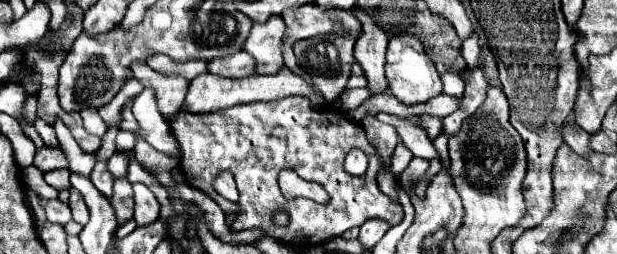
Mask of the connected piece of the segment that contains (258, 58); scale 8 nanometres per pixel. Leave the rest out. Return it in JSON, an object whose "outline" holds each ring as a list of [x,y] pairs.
{"outline":[[[271,18],[265,24],[253,24],[243,50],[255,58],[255,74],[277,74],[281,56],[281,38],[285,34],[283,18]]]}

